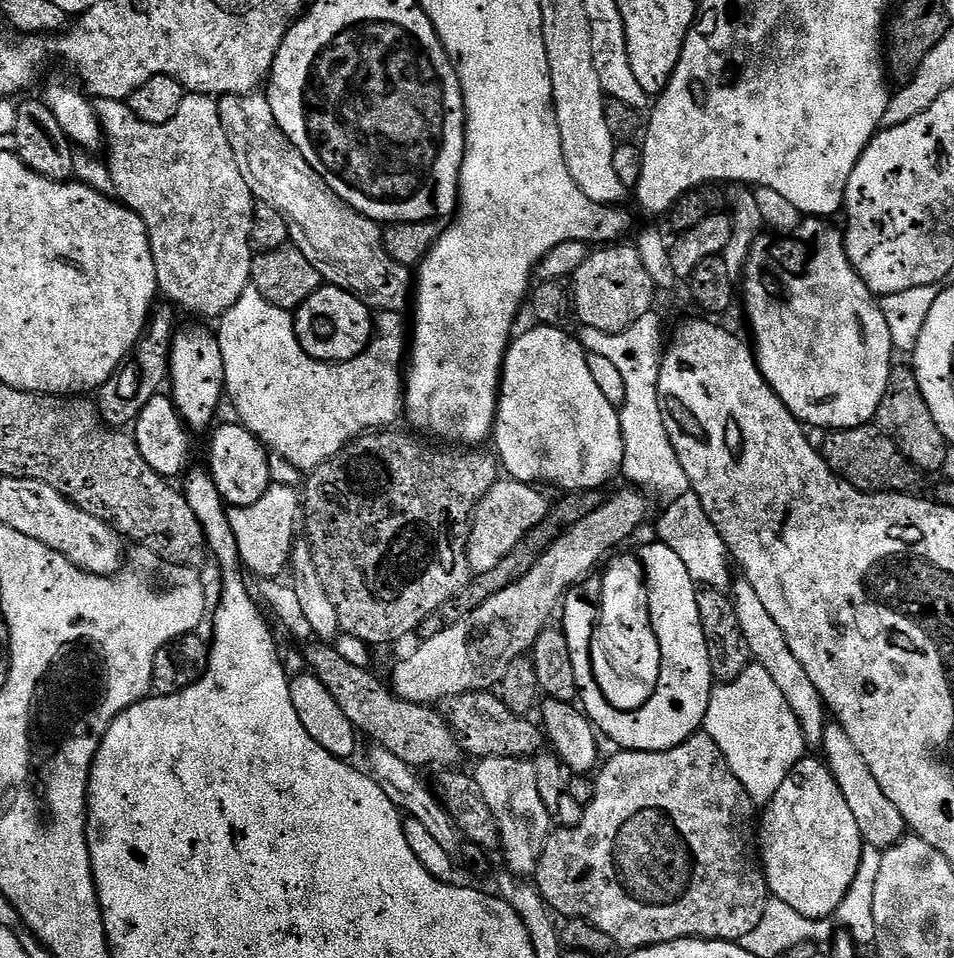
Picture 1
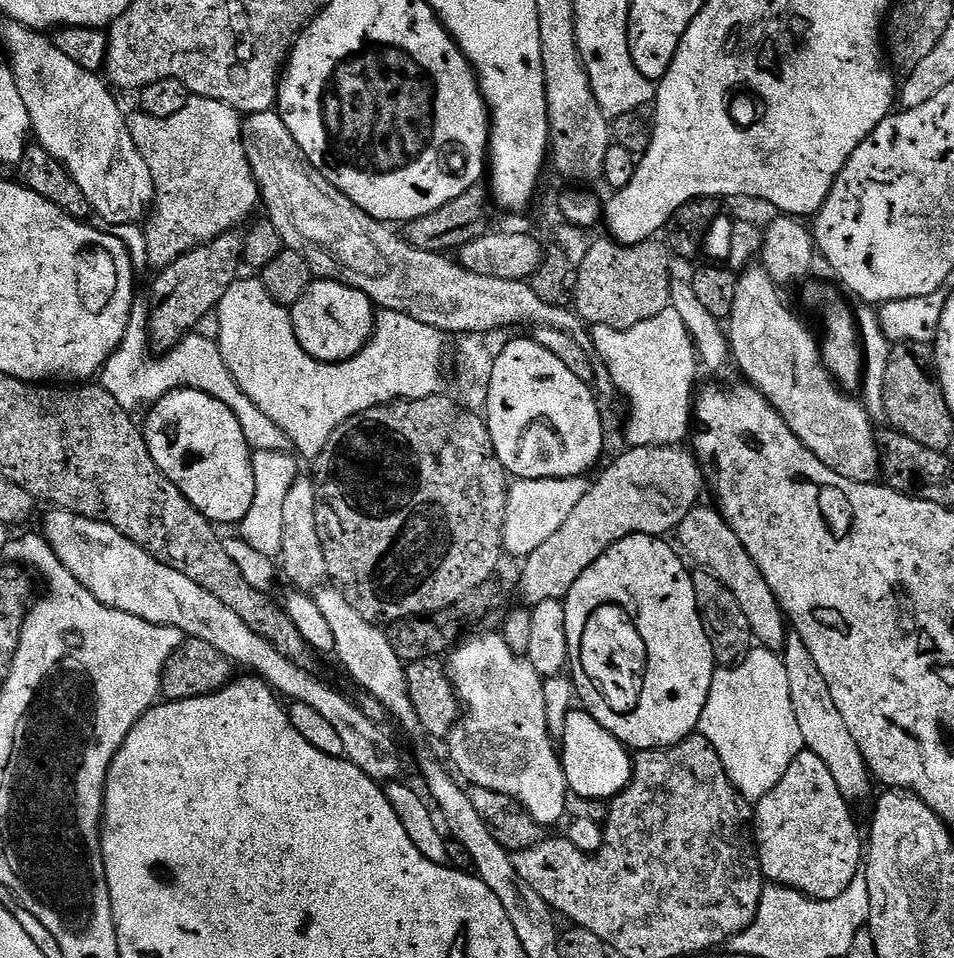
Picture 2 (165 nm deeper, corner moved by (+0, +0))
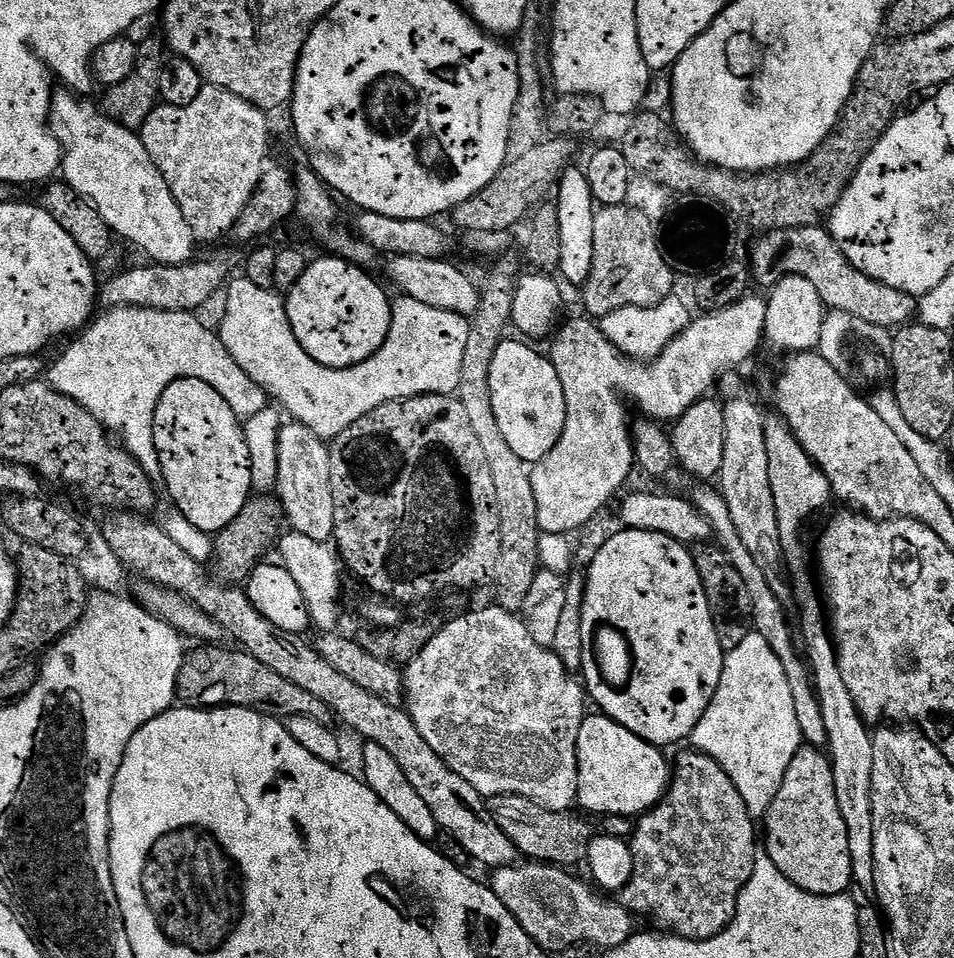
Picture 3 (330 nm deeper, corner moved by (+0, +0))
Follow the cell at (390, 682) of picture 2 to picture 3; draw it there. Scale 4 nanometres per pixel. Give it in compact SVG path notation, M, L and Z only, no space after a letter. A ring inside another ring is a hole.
M289 531L278 541L279 563L294 578L302 598L306 598L308 619L320 632L335 632L340 628L340 572L342 561L328 544L314 542L304 534Z

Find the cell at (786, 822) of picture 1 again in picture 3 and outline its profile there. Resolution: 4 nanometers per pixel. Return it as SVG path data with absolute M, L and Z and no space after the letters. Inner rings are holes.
M801 746L798 754L794 754L794 762L790 762L790 770L786 770L786 778L782 778L782 786L778 790L778 794L774 798L774 802L770 806L768 815L762 820L762 844L766 847L766 855L774 862L774 866L778 866L778 870L782 870L782 874L790 882L794 882L794 886L798 886L802 890L806 890L815 896L843 896L853 887L852 871L850 870L850 841L846 838L846 822L842 822L842 810L838 810L838 794L834 791L834 770L832 769L832 761L821 749L811 746Z

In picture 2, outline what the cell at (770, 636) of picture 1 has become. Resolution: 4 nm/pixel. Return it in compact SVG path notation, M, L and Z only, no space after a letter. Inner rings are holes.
M706 504L697 505L679 524L676 538L680 540L681 545L679 544L679 547L683 550L683 553L686 556L688 554L697 563L697 567L714 574L714 578L718 578L718 582L722 582L722 586L726 586L730 590L730 594L734 594L734 598L738 598L738 606L742 606L742 614L746 614L746 618L750 622L753 637L763 647L773 650L783 649L784 641L788 639L790 628L786 623L783 610L780 609L778 598L774 598L774 590L770 590L770 586L766 586L766 578L762 578L762 570L758 570L758 566L755 566L754 560L750 558L750 554L742 546L737 534L734 530L731 530L720 512L715 507L706 507Z

